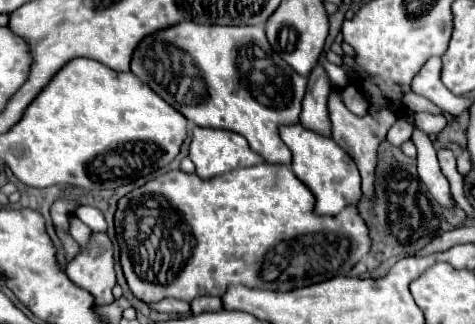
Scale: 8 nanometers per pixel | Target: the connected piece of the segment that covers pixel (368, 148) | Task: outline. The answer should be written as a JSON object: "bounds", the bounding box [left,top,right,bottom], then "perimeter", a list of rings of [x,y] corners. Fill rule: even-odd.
{"bounds":[329,90,397,200],"perimeter":[[[331,90],[329,114],[331,114],[331,122],[333,122],[333,140],[353,158],[353,162],[357,164],[357,168],[361,172],[361,178],[363,178],[363,194],[369,196],[369,200],[373,200],[373,178],[375,178],[375,166],[377,166],[377,148],[385,140],[387,130],[393,126],[397,116],[389,110],[381,110],[381,112],[365,114],[363,118],[357,118],[355,114],[351,114],[345,108],[337,90]]]}

